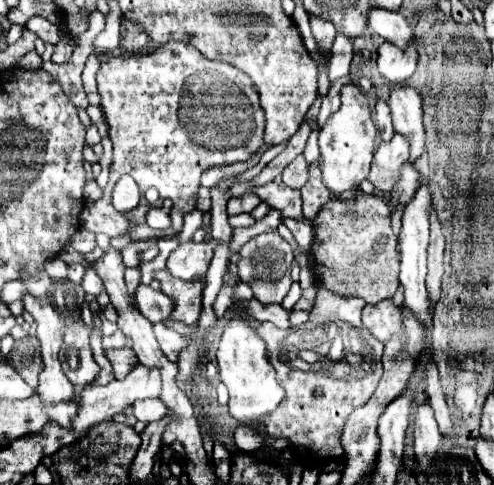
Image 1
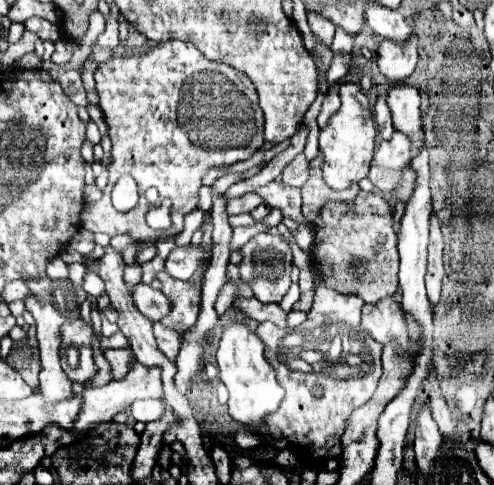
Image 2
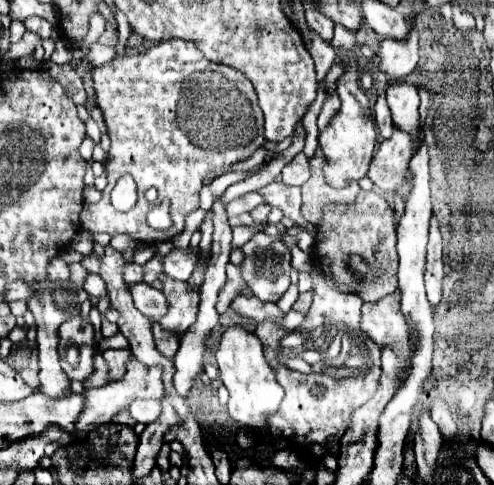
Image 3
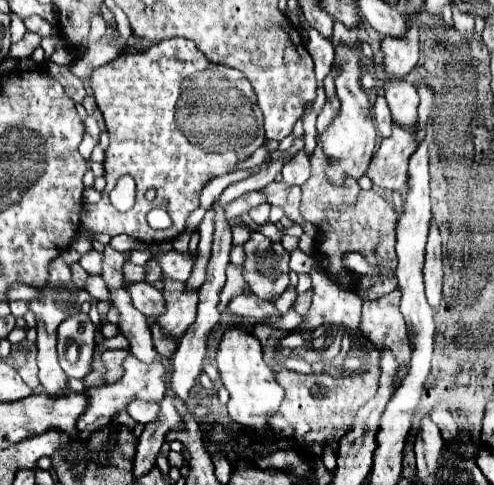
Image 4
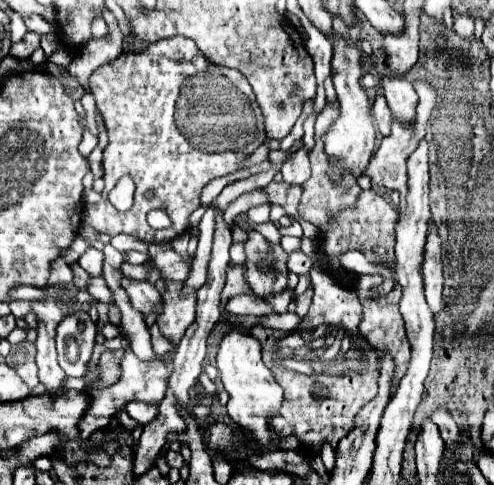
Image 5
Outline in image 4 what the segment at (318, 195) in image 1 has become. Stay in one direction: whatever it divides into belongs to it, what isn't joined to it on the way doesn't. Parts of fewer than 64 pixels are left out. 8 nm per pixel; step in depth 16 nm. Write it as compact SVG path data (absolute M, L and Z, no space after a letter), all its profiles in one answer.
M320 142L310 156L312 164L312 176L308 182L302 184L302 206L300 212L304 220L312 222L314 226L320 226L324 222L326 206L346 206L354 204L356 196L360 192L360 186L356 180L348 180L344 188L334 188L328 184L324 176L324 168L328 166L328 158L324 156Z

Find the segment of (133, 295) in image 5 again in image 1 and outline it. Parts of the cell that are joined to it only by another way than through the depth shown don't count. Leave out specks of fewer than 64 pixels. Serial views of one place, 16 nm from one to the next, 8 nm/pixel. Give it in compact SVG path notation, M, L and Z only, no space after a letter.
M142 284L136 290L136 304L138 304L140 314L148 318L152 324L166 320L174 312L174 306L176 306L176 302L164 292L152 290L150 286L142 286Z

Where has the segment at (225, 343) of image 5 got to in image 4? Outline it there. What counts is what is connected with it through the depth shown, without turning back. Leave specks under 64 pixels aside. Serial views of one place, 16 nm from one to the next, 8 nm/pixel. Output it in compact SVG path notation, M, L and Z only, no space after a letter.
M230 326L224 330L222 340L218 344L216 362L220 370L220 380L230 392L228 400L228 414L234 422L240 422L244 428L250 428L256 434L256 440L268 442L270 432L266 430L268 416L272 416L284 398L284 390L274 378L274 372L266 366L262 358L262 344L260 340L244 326Z

